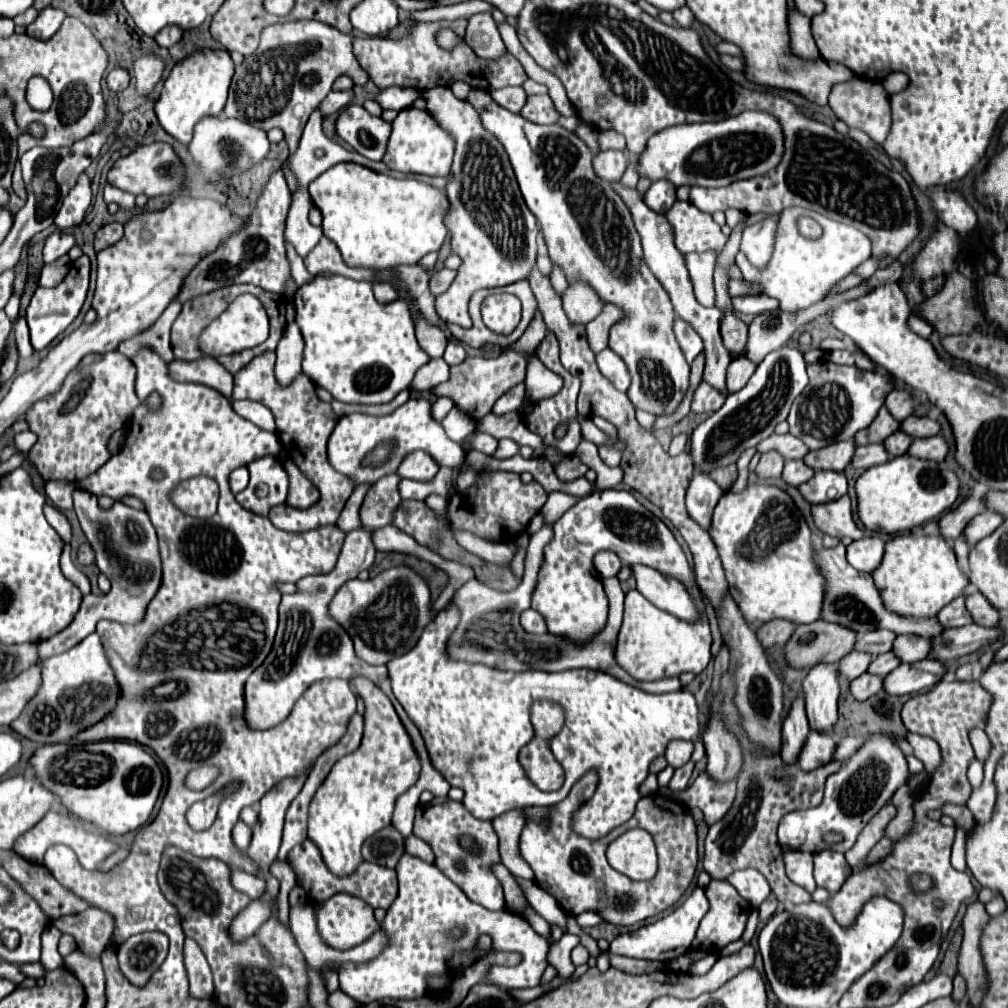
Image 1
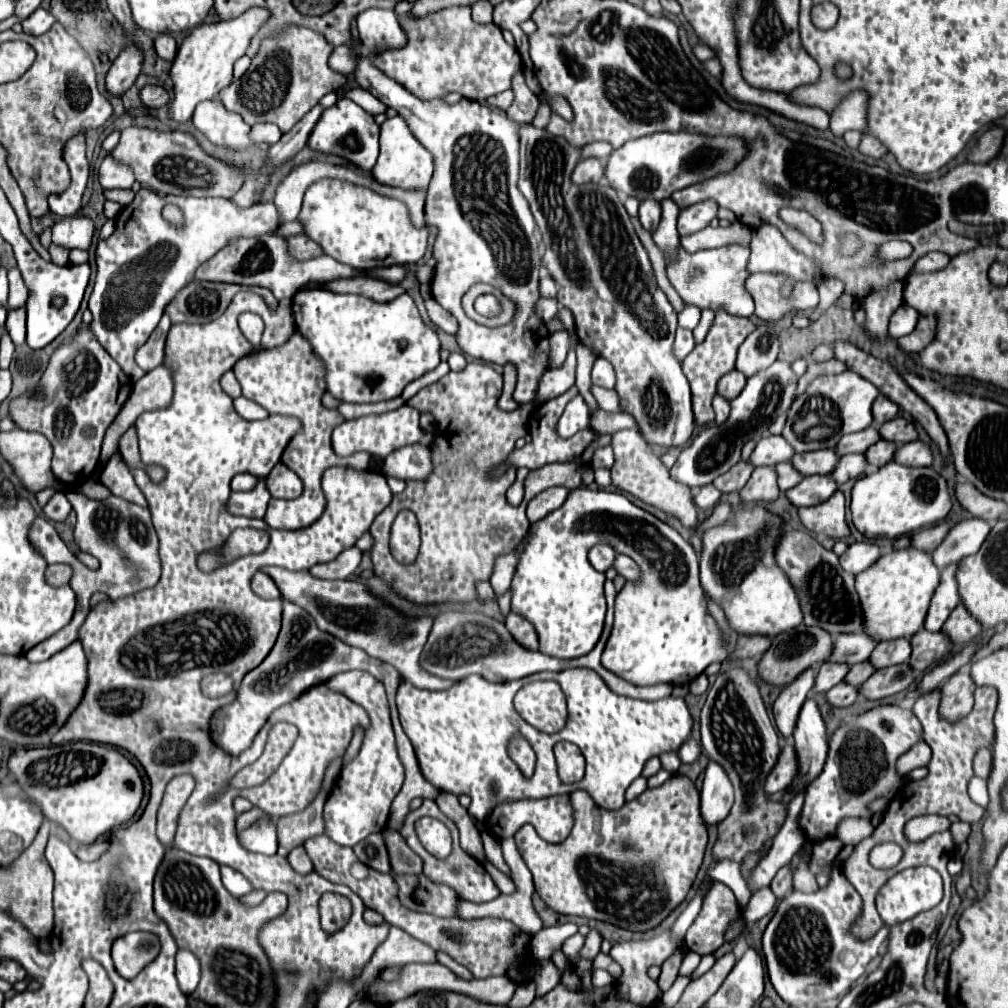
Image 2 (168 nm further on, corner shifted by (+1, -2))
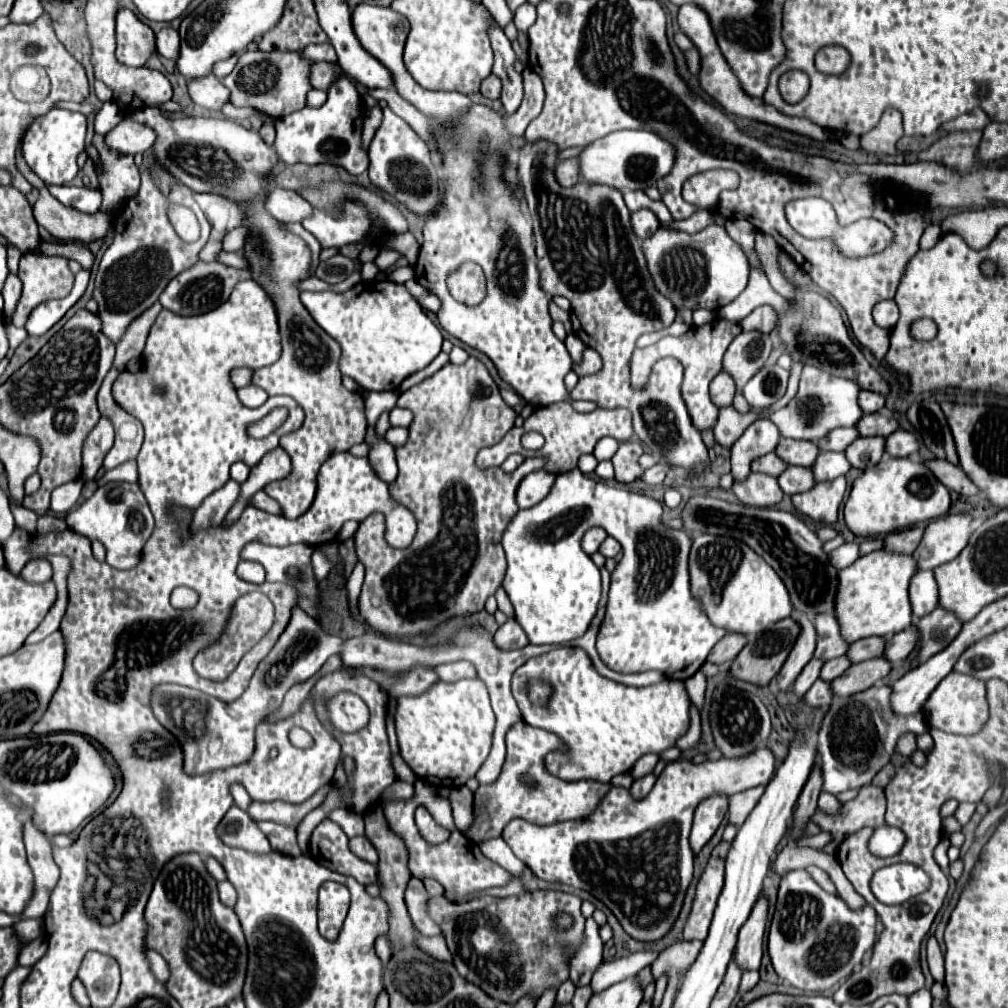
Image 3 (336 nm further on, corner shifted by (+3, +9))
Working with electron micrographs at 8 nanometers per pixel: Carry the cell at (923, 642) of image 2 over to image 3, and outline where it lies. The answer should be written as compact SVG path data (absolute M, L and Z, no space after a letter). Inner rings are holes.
M916 629L914 631L900 631L892 637L888 637L888 645L884 647L884 657L890 663L906 659L910 655L910 651L916 647L918 639L920 639L920 633Z

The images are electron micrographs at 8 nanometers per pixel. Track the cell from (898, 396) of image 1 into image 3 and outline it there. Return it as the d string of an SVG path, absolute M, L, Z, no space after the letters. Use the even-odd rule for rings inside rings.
M862 391L860 393L860 409L864 413L876 413L880 409L884 409L884 395L874 393L874 391Z

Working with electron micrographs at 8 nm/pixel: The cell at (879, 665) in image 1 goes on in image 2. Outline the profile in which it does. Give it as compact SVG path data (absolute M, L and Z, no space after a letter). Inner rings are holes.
M868 660L862 662L862 664L856 664L856 666L850 668L850 672L848 672L848 676L846 676L846 682L848 682L848 684L854 684L854 686L862 686L864 680L868 680L870 674L874 674L874 670L876 670L876 668L870 666Z

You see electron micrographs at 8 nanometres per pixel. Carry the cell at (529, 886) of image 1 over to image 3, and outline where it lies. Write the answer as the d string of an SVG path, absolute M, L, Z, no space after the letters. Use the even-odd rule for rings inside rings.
M586 919L586 937L569 960L569 977L576 987L590 984L592 976L603 962L604 943L598 935L598 923Z

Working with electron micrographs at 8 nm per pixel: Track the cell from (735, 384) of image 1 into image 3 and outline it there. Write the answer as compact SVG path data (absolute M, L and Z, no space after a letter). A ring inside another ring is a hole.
M718 373L714 377L714 381L710 383L710 397L712 397L712 403L718 405L722 409L722 405L732 405L732 399L734 399L734 393L736 393L736 385L734 385L734 379L728 375L728 373Z

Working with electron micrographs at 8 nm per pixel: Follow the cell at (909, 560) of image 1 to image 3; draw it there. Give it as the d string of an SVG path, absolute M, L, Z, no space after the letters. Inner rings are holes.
M872 551L858 557L850 567L838 573L840 589L836 591L834 615L840 625L844 641L858 641L864 637L890 637L912 625L912 609L908 599L908 581L916 573L912 555L896 555L888 551Z

